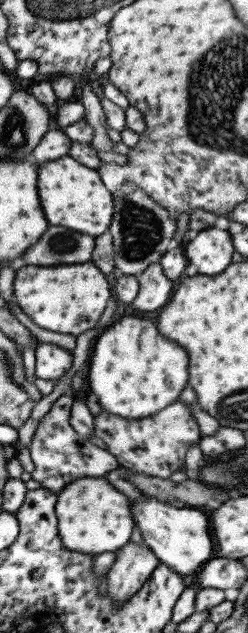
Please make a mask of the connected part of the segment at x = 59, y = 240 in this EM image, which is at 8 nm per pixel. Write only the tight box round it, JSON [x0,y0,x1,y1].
[21,225,94,265]

